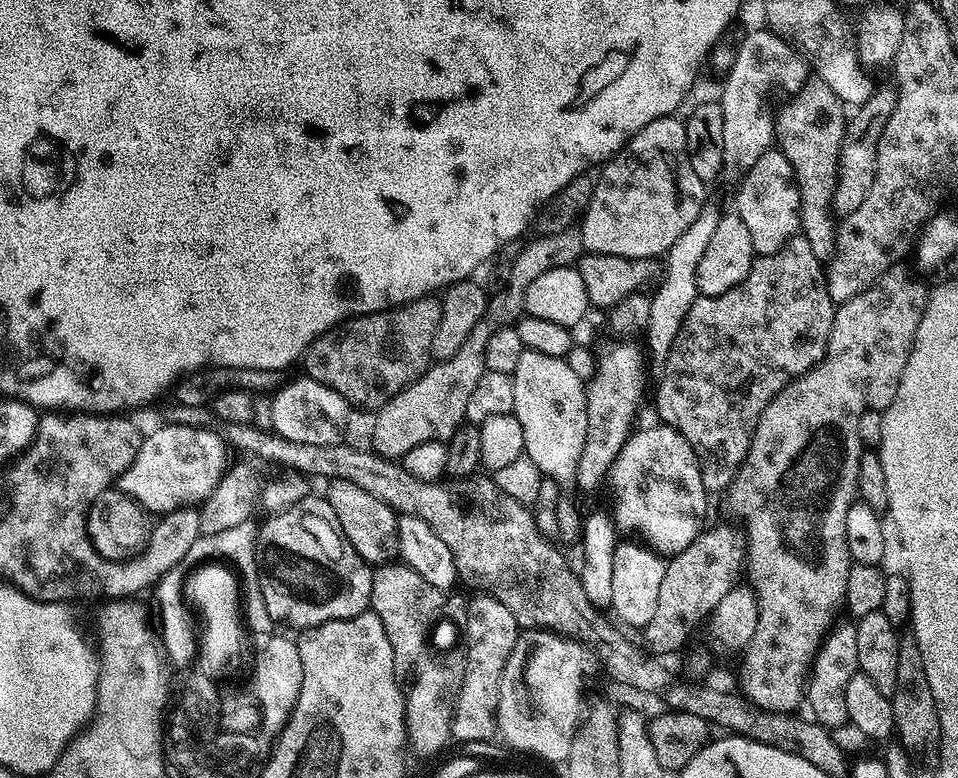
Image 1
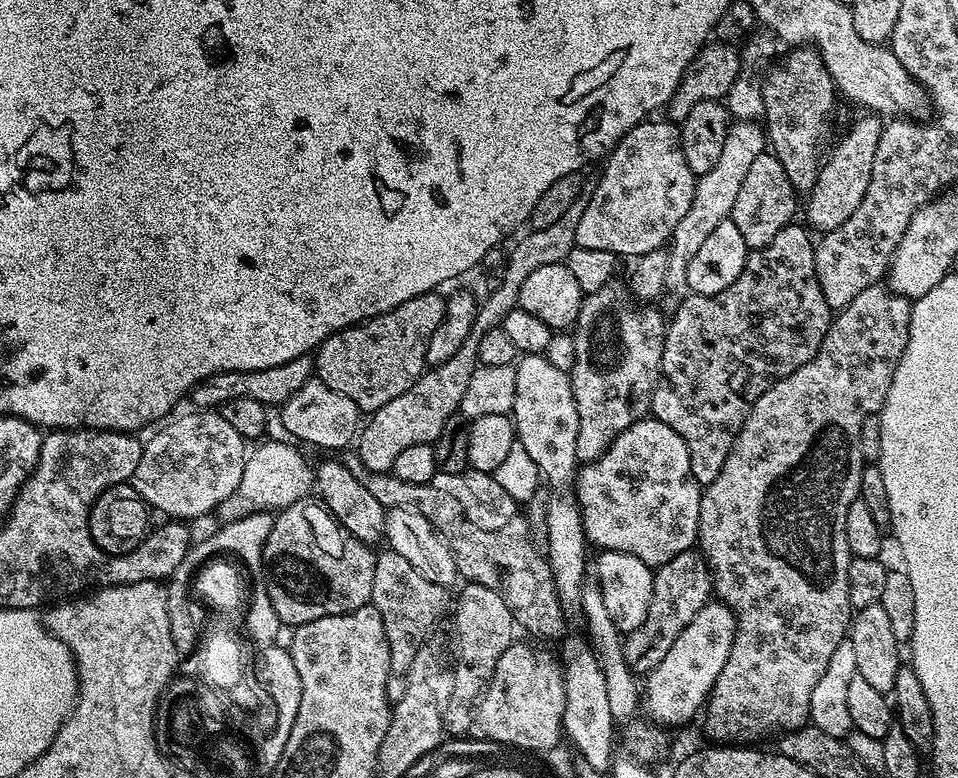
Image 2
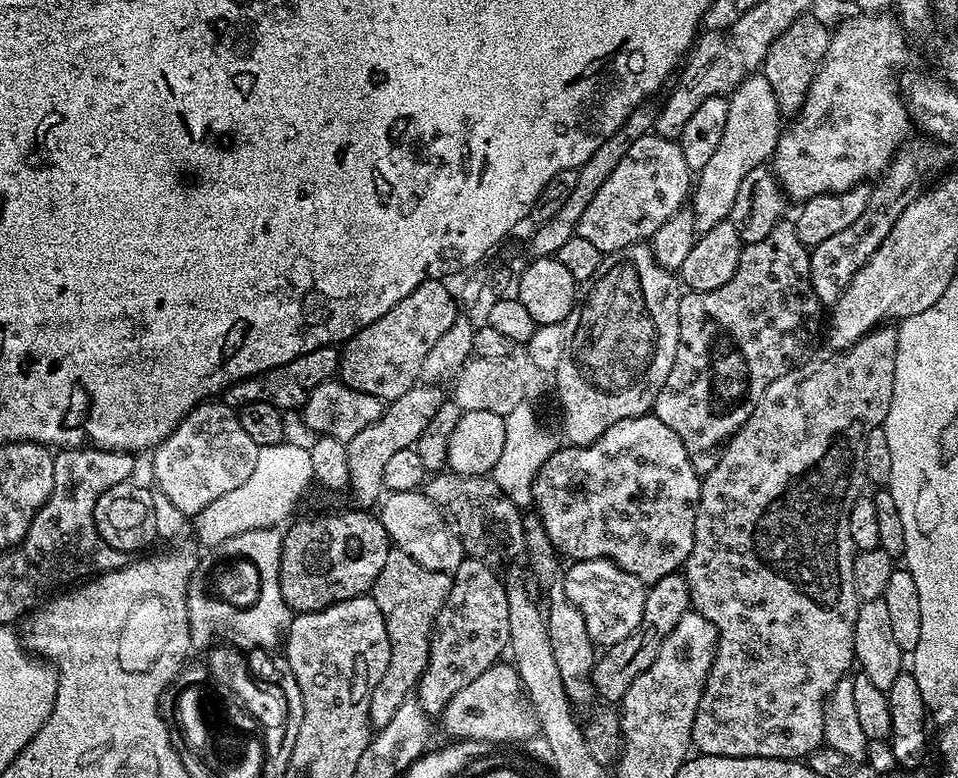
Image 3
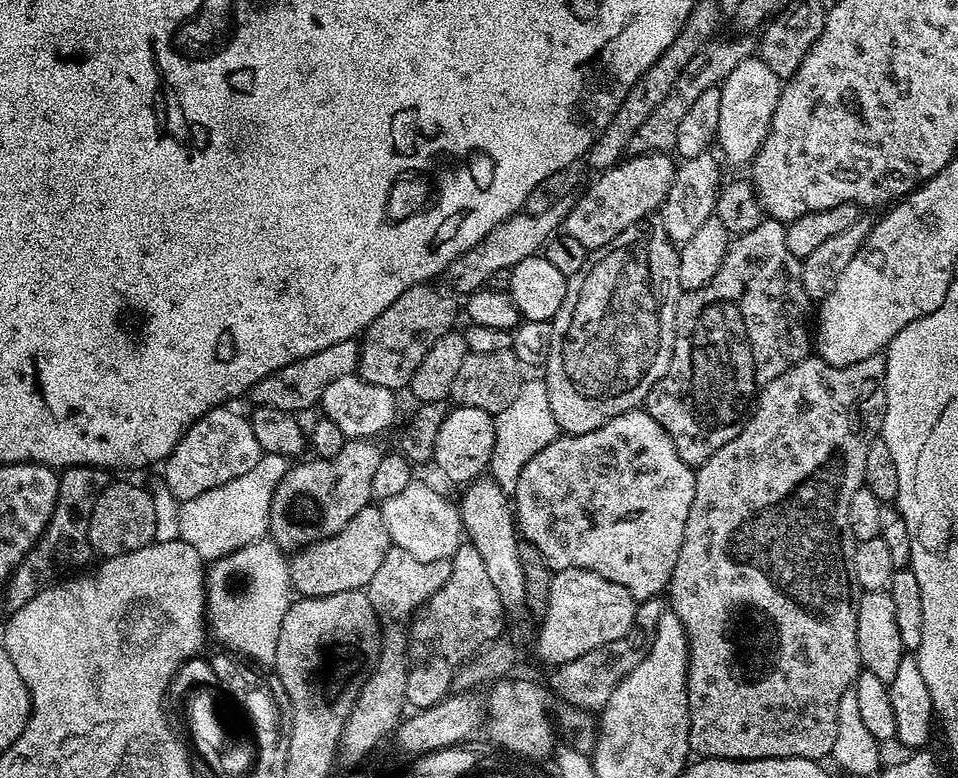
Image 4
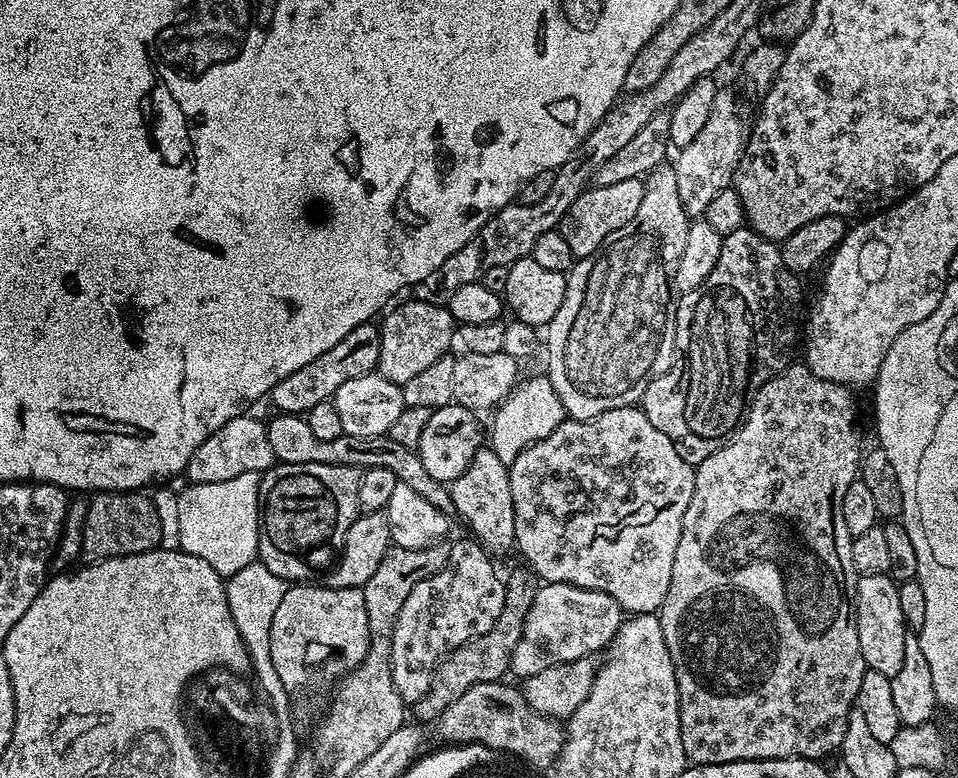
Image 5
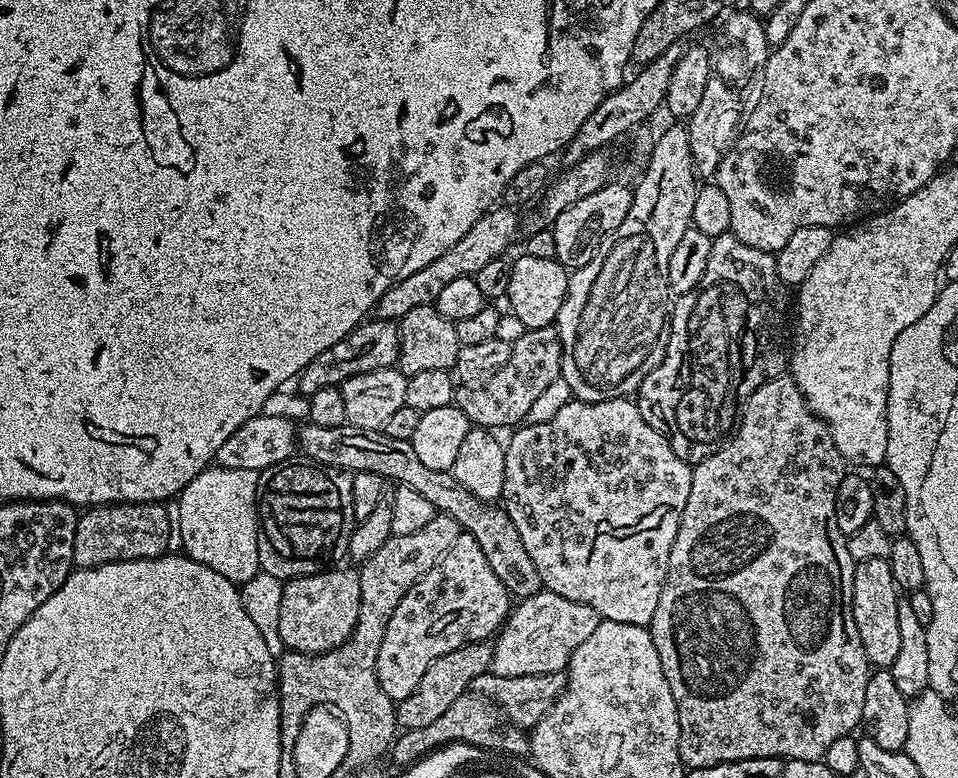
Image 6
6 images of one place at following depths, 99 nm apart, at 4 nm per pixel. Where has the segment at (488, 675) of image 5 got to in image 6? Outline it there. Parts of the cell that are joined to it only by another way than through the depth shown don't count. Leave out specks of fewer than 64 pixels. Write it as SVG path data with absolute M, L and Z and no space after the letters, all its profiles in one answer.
M488 642L463 644L458 650L450 650L450 654L442 654L442 658L430 662L414 694L410 694L410 698L402 698L395 705L397 725L405 730L427 726L430 722L437 721L454 702L458 701L460 696L471 689L474 678L489 671L491 666L492 644Z

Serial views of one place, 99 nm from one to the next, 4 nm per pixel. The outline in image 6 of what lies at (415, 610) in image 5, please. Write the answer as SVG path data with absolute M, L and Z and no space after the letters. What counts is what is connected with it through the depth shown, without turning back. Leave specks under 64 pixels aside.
M461 531L458 542L454 542L445 556L409 590L406 598L398 602L398 610L394 610L394 614L390 614L390 622L386 622L386 634L382 634L382 646L378 646L376 663L378 683L382 690L395 702L410 698L418 682L422 682L422 674L426 674L430 662L442 658L442 654L450 654L450 650L458 650L463 644L478 644L495 637L508 619L508 601L508 590L490 568L486 554L482 554L482 546L474 542L471 534Z

